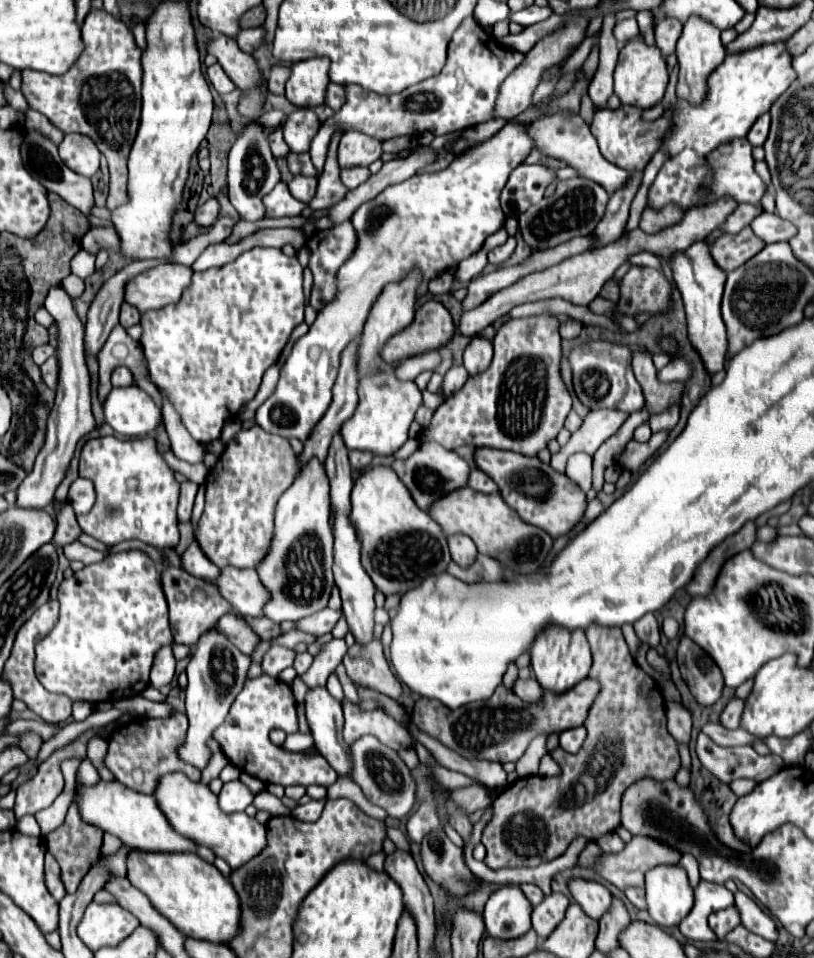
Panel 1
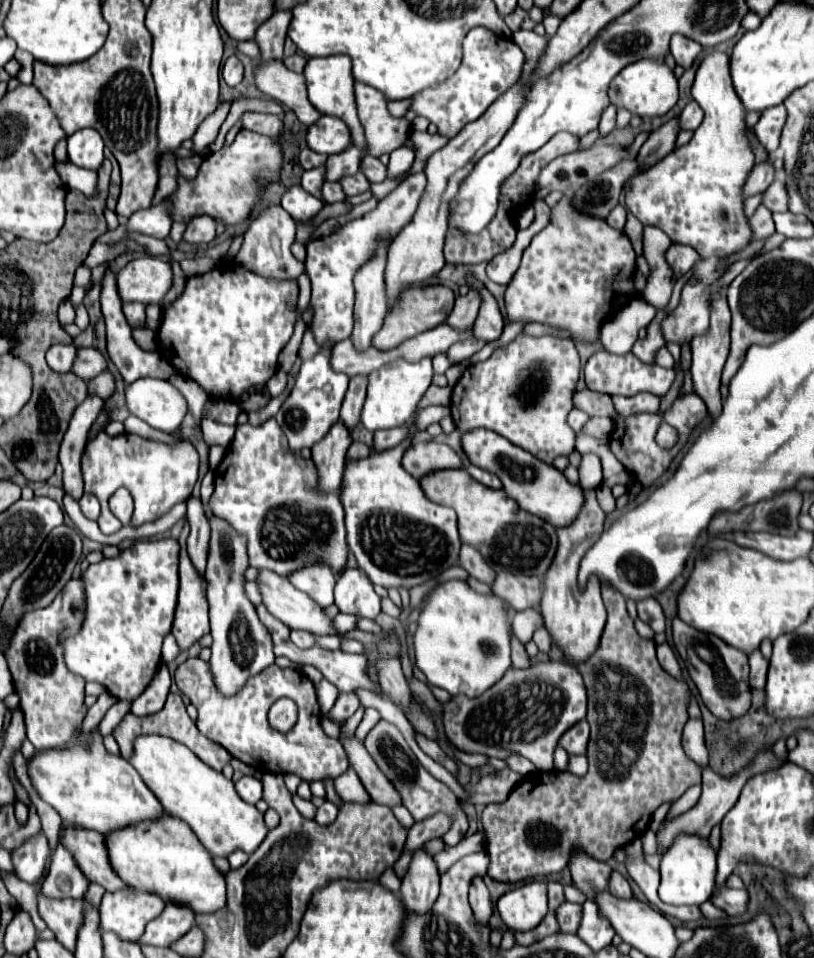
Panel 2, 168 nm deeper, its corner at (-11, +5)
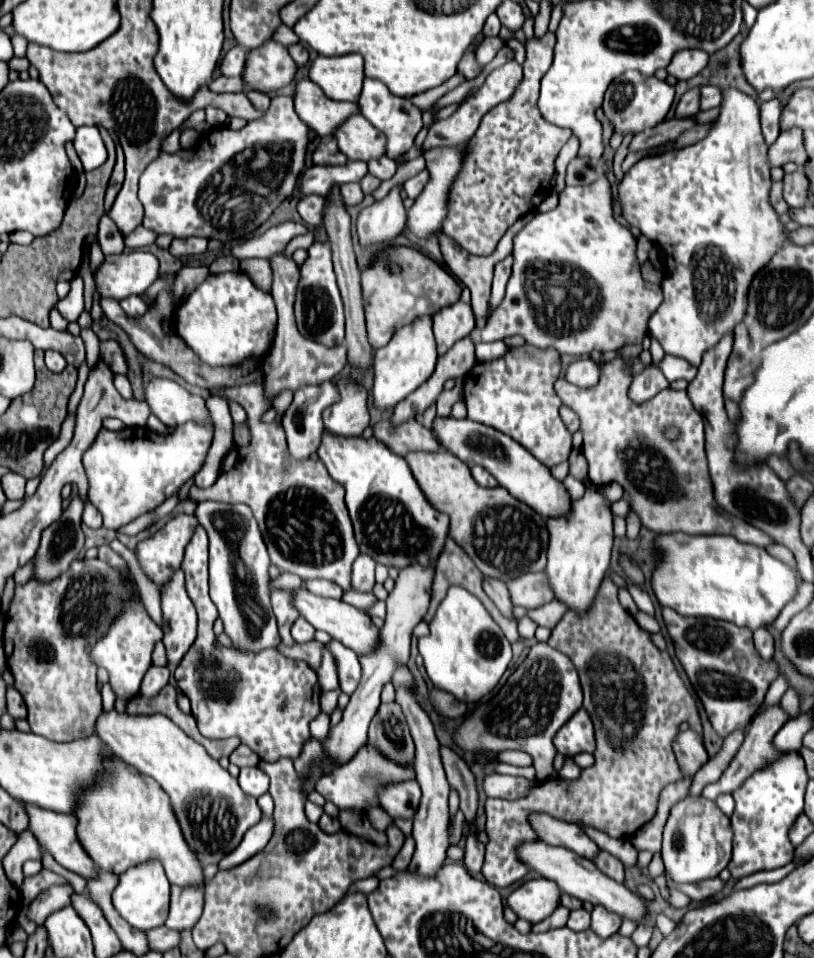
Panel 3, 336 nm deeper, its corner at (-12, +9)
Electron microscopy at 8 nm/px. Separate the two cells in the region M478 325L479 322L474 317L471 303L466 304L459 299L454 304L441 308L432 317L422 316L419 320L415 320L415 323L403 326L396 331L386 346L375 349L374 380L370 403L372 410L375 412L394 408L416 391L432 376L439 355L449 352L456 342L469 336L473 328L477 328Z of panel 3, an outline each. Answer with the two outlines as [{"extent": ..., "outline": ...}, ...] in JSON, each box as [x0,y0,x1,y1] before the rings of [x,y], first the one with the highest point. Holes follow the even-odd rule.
[{"extent":[432,299,479,355],"outline":[[[460,299],[433,314],[432,323],[438,355],[449,352],[456,342],[469,336],[473,328],[479,325],[471,303],[466,304]]]},{"extent":[370,316,439,412],"outline":[[[422,316],[419,320],[415,320],[415,323],[403,326],[394,333],[392,340],[386,346],[375,351],[370,403],[374,412],[396,407],[432,376],[439,358],[432,317]]]}]

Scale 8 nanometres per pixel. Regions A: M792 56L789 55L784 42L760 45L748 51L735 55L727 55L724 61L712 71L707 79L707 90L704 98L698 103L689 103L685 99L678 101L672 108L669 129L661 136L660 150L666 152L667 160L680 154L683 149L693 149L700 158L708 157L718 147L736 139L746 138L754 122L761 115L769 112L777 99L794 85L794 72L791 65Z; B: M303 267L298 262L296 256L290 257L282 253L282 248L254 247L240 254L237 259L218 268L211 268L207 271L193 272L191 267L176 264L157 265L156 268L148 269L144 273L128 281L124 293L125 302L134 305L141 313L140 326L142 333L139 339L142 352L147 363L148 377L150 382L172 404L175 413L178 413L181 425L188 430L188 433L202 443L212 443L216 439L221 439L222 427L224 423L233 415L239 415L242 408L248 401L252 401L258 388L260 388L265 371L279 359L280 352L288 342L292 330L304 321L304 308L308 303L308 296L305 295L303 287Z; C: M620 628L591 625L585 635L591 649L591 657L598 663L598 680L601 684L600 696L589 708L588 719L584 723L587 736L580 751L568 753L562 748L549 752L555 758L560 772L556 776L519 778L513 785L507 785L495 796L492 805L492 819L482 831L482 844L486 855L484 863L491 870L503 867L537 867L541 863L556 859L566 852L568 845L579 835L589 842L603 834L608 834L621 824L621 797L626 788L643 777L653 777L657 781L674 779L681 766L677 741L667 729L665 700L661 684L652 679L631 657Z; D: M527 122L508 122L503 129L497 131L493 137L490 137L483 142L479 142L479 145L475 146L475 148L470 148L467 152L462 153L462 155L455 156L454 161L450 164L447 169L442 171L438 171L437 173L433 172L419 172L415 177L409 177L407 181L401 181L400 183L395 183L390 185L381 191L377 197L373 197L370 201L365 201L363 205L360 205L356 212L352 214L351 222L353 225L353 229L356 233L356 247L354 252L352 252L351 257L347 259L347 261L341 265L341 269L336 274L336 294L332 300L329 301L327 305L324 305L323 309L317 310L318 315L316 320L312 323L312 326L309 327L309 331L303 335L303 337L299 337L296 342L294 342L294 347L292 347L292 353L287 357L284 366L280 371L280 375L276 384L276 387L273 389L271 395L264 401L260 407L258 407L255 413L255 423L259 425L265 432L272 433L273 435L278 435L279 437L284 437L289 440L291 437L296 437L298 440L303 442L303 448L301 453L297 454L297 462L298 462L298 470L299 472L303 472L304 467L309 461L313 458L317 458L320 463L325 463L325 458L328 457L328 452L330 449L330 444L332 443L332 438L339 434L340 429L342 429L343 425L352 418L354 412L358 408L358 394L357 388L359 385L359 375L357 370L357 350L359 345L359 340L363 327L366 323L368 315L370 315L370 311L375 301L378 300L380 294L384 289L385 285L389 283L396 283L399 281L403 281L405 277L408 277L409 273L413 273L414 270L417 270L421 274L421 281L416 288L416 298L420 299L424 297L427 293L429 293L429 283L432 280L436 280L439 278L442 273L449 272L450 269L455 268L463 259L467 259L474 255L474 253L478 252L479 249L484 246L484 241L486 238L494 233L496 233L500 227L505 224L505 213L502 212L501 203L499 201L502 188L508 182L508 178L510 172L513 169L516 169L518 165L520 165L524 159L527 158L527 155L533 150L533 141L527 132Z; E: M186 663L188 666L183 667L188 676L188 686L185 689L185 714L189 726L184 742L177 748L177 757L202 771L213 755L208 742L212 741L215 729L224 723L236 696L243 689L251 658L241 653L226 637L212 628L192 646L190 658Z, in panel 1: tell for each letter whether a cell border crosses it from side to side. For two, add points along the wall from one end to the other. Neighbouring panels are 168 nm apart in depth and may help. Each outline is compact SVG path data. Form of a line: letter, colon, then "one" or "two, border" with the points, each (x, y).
A: one
B: two, border (193, 272), (191, 274), (191, 282), (177, 301), (141, 313)
C: one
D: two, border (357, 339), (341, 353), (337, 377), (331, 390), (331, 401), (307, 438), (302, 441)
E: one

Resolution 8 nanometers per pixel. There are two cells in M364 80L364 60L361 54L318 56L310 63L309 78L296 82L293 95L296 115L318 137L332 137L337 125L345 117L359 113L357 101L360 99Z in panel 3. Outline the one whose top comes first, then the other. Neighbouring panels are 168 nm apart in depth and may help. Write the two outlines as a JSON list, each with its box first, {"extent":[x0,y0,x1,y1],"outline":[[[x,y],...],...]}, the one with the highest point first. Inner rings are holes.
[{"extent":[309,55,365,103],"outline":[[[320,55],[310,63],[309,80],[318,84],[330,100],[357,103],[365,80],[362,55]]]},{"extent":[293,78,359,137],"outline":[[[309,78],[297,80],[295,86],[293,103],[296,115],[318,137],[332,137],[337,125],[340,125],[345,117],[359,113],[358,103],[326,98],[320,86]]]}]

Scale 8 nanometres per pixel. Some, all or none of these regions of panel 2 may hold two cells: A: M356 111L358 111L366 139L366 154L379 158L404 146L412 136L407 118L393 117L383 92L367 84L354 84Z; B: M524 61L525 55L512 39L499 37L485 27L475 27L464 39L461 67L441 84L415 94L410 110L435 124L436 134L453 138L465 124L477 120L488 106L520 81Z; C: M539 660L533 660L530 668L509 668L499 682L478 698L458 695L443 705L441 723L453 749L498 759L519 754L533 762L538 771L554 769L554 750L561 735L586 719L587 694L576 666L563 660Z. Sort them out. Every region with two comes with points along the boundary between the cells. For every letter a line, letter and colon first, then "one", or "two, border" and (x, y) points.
A: one
B: one
C: one

